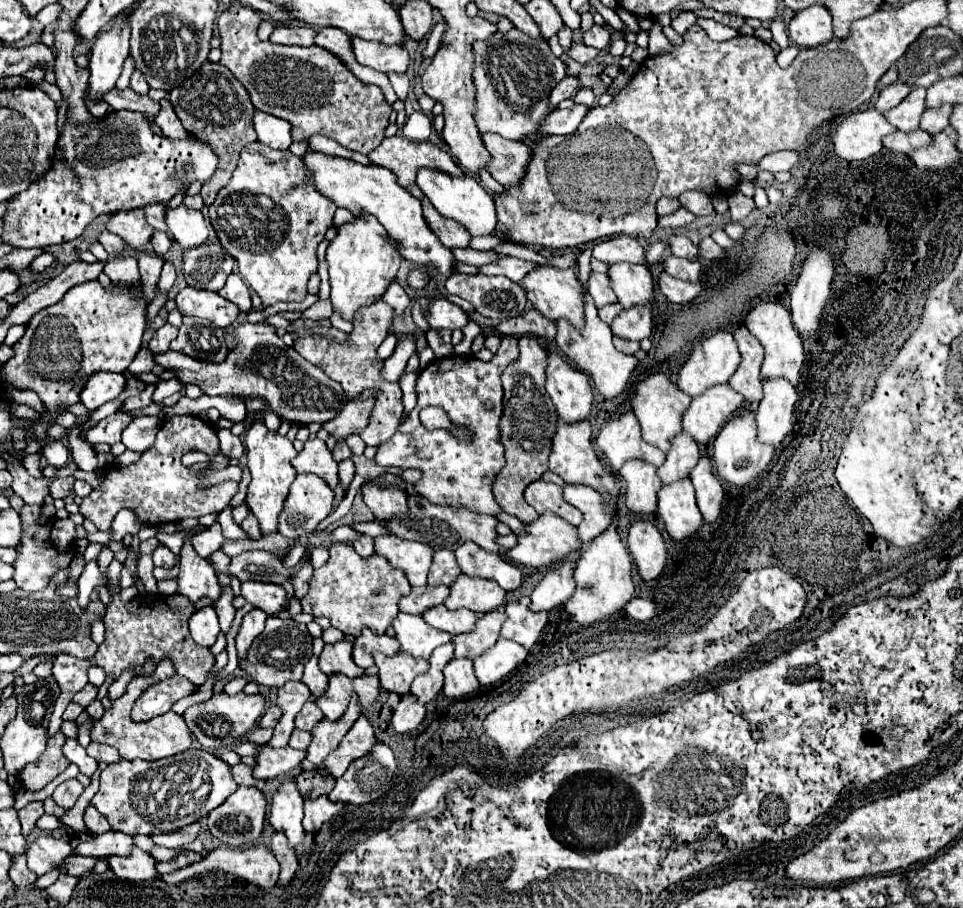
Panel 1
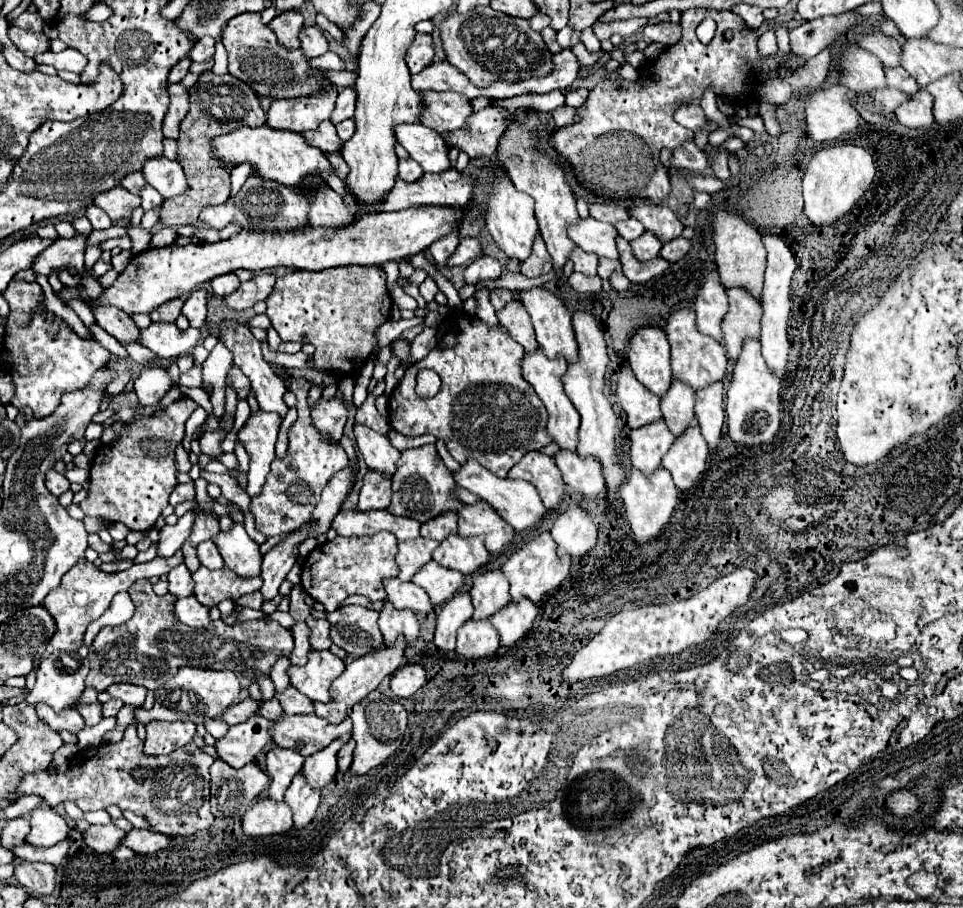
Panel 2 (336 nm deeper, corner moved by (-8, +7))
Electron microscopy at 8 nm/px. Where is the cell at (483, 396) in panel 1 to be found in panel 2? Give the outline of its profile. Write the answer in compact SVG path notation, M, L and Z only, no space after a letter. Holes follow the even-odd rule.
M455 312L453 316L465 316L451 322L451 330L457 338L457 344L453 348L433 348L419 364L405 370L403 380L395 386L395 390L389 396L389 422L393 430L405 436L433 434L435 438L447 444L451 456L459 464L463 464L467 458L475 458L481 466L485 466L499 478L505 478L511 466L517 464L527 452L541 450L551 442L545 430L547 410L543 402L539 402L535 390L531 390L531 384L523 380L519 370L519 358L523 358L523 348L509 338L507 330L503 330L501 324L489 326L467 312ZM421 368L435 370L443 382L441 390L427 400L413 392L413 380L417 378L417 370Z

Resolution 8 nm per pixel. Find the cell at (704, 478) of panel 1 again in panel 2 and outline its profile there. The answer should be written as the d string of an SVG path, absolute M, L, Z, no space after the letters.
M713 382L711 386L697 390L697 404L695 416L701 426L701 434L707 442L719 442L725 408L723 408L723 382Z

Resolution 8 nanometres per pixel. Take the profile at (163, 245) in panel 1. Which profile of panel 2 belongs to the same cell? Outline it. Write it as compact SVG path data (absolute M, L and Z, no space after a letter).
M143 186L141 188L141 192L139 192L139 196L141 196L141 200L143 200L143 210L147 212L147 210L151 210L151 208L155 208L157 204L161 204L163 202L163 198L157 194L157 190L155 188L151 188L151 186Z

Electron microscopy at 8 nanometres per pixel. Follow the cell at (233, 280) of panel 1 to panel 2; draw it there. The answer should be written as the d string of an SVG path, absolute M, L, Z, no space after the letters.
M229 272L229 274L223 274L223 276L217 276L211 280L211 286L213 286L213 294L215 296L229 296L233 294L237 288L239 288L239 278Z

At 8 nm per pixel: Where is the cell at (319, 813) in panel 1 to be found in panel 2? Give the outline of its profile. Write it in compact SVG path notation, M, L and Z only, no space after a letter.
M343 734L343 736L335 738L329 746L325 746L325 748L321 748L315 754L305 758L303 774L313 788L321 790L323 786L327 786L335 778L335 774L337 774L337 752L343 744L349 742L349 738L351 738L351 734Z

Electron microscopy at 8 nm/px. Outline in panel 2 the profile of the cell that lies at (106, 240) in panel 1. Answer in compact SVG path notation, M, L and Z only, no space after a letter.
M89 206L85 210L85 216L89 218L93 230L103 230L103 228L109 228L111 226L111 218L101 208L97 208L97 206Z

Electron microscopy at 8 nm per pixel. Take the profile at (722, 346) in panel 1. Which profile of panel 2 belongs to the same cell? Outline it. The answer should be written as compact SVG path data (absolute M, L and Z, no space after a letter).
M709 268L707 276L703 278L703 282L697 288L695 312L697 312L695 324L697 324L699 332L723 342L723 336L719 330L719 320L723 320L723 314L727 312L727 294L725 294L725 286L721 284L721 280L713 268Z

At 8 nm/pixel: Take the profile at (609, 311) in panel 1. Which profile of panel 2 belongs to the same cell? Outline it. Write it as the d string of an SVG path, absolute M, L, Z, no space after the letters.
M571 272L567 282L573 290L583 292L583 294L599 294L601 292L601 278L599 276L585 276L579 272Z

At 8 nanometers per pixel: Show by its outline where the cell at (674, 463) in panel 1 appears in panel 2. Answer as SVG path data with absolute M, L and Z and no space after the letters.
M673 378L669 390L661 396L661 412L675 436L679 436L681 430L685 430L695 418L693 406L695 406L695 392L691 390L691 386Z

